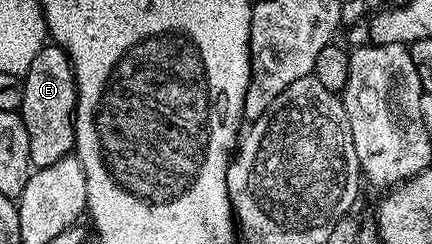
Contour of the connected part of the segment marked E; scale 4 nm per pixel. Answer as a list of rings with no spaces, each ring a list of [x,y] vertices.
[[[45,43],[34,62],[30,62],[30,70],[23,76],[22,83],[24,89],[18,111],[30,138],[30,165],[33,169],[52,166],[67,157],[76,143],[72,125],[76,114],[76,79],[63,48]]]

